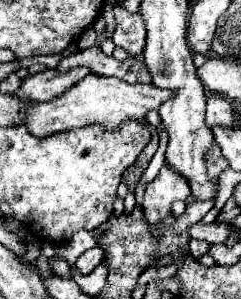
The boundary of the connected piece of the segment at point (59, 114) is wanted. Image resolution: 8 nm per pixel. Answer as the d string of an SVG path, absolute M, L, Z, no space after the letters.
M90 73L86 79L82 79L82 83L76 83L72 91L66 91L66 95L60 95L58 99L52 99L48 103L30 103L26 127L32 135L38 137L86 125L100 125L110 131L120 131L124 121L144 121L148 111L158 111L160 105L168 101L172 95L174 91L170 89L158 89L154 85L144 83L130 85L122 79L100 77Z

